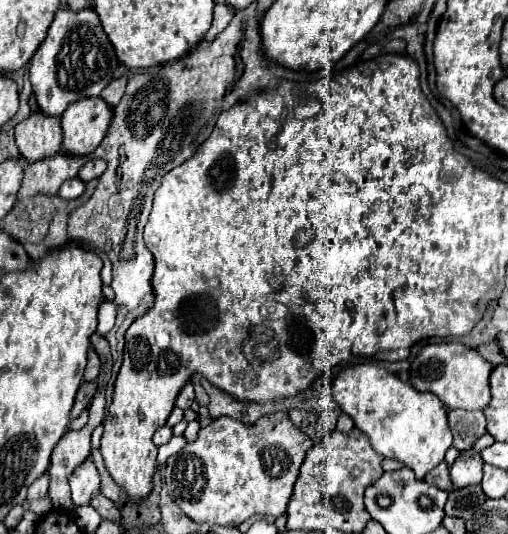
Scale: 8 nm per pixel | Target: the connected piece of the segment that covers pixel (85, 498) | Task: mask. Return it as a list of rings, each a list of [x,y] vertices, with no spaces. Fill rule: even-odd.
[[[88,458],[74,470],[74,474],[70,476],[70,490],[72,490],[72,500],[77,506],[87,505],[92,496],[100,492],[100,474],[92,458]]]

